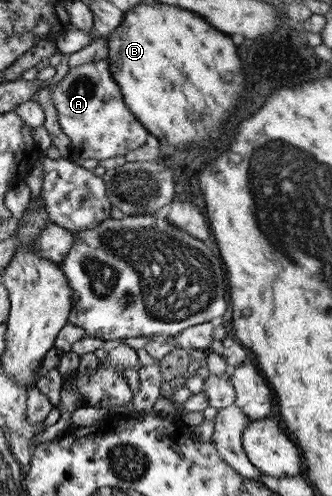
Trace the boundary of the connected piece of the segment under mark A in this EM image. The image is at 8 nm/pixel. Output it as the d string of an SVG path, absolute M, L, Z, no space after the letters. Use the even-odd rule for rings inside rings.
M107 58L70 68L62 80L50 88L57 122L70 141L72 155L82 159L108 159L124 155L146 141L148 130L123 102L109 72Z

